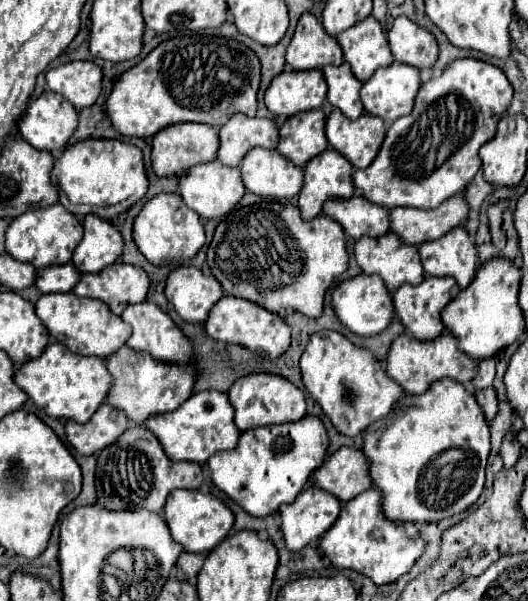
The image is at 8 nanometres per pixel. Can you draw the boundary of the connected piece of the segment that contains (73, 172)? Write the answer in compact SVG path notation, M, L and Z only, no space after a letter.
M87 139L69 145L63 157L55 163L51 173L59 193L67 197L67 207L85 207L87 213L97 213L111 221L115 215L127 211L147 193L147 175L143 153L139 147L113 139Z

